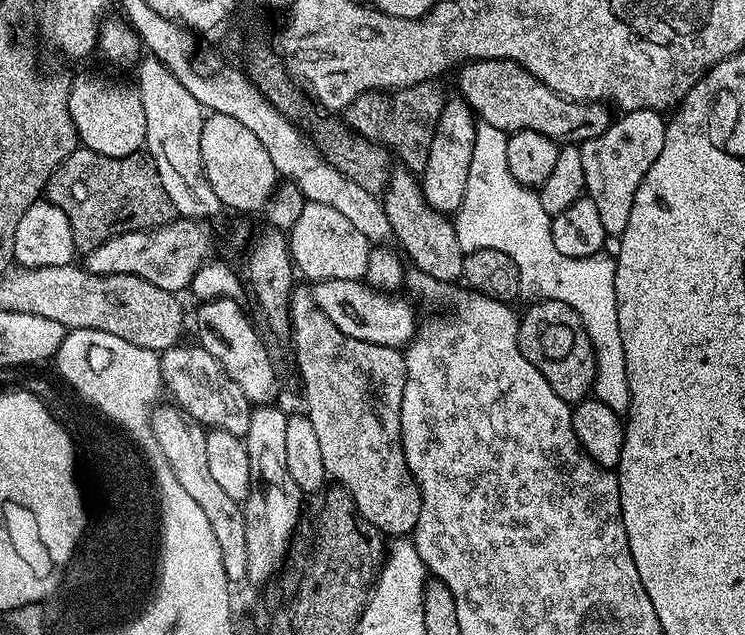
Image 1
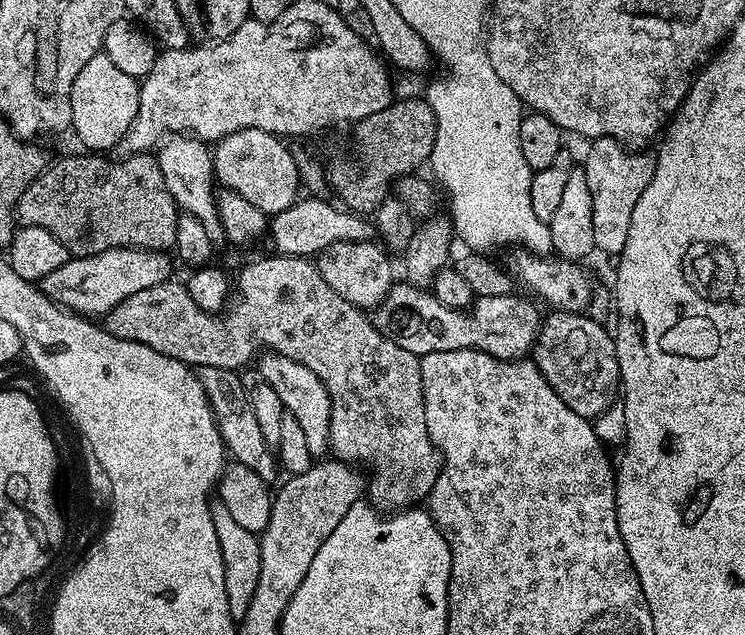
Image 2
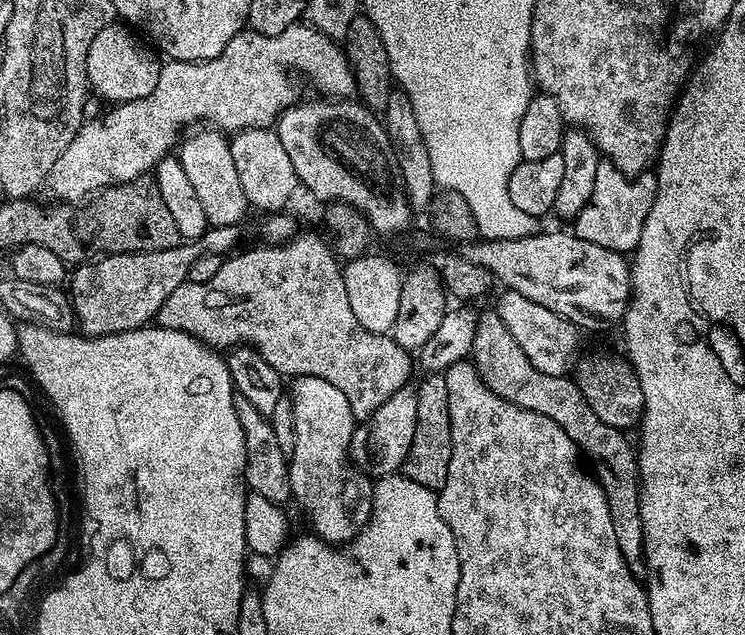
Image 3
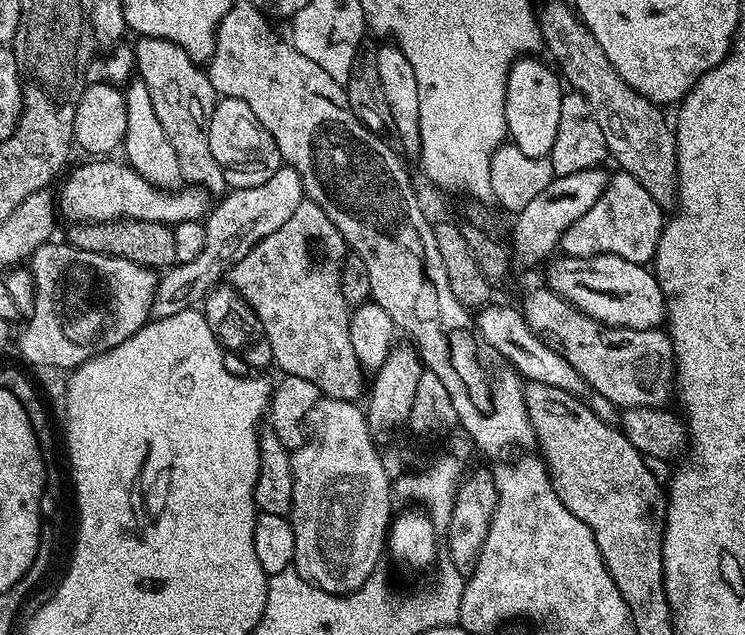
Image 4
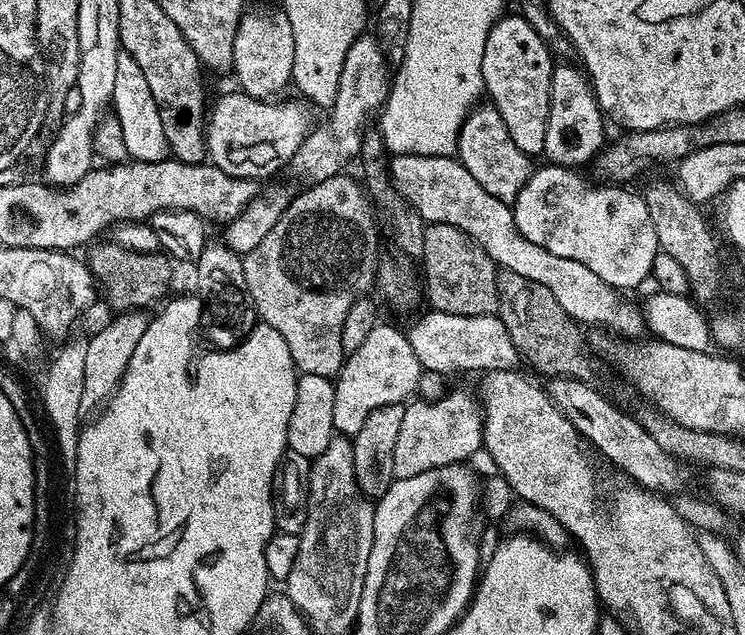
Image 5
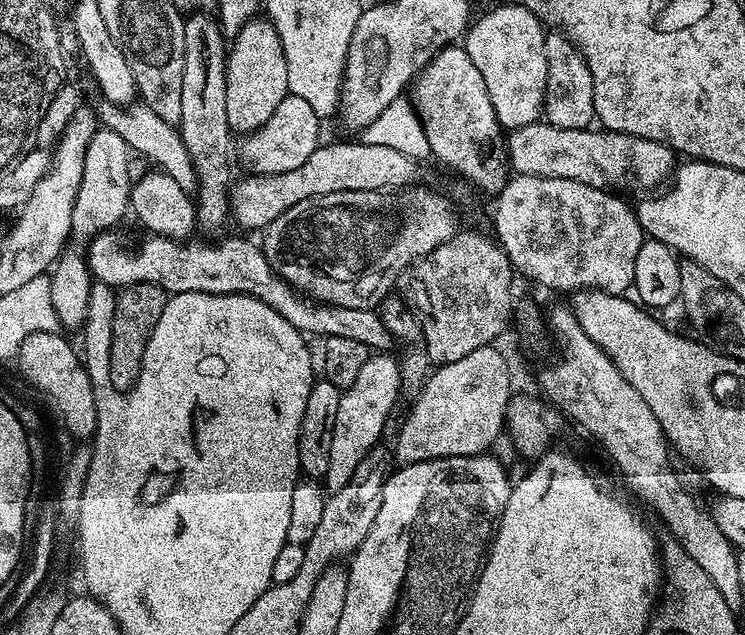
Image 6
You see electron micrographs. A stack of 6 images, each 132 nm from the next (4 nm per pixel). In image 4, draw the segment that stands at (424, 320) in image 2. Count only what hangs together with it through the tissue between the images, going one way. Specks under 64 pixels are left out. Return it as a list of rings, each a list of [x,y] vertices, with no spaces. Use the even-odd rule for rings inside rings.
[[[547,286],[536,288],[524,296],[522,303],[524,320],[530,330],[539,340],[556,349],[561,356],[582,374],[582,378],[592,387],[594,392],[602,394],[614,406],[624,404],[625,409],[630,408],[660,408],[668,399],[674,396],[674,357],[672,355],[672,337],[667,331],[647,328],[634,330],[633,328],[615,328],[609,324],[600,324],[594,318],[587,316],[582,310],[553,292]]]

